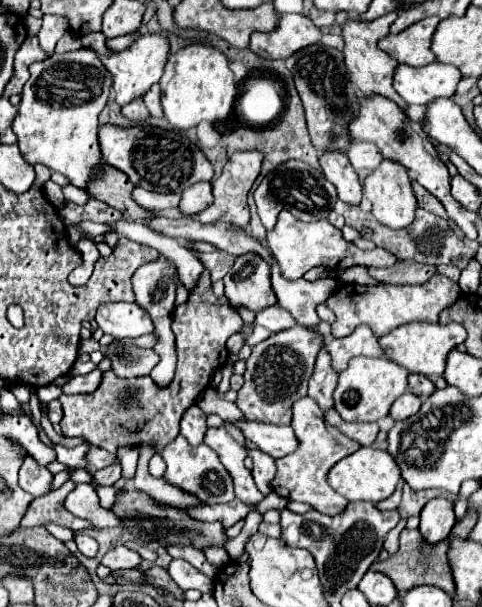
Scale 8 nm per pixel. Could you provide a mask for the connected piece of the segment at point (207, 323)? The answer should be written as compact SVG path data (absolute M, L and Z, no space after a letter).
M206 269L202 273L196 289L190 291L190 301L176 307L176 311L174 311L174 335L176 335L176 353L178 353L178 367L176 367L174 381L168 387L160 389L150 377L120 379L112 371L106 371L100 387L92 395L62 395L60 397L62 411L64 411L64 417L60 421L60 427L62 427L60 435L62 437L80 437L82 435L82 437L86 437L88 443L102 447L110 453L116 453L116 449L120 445L154 445L158 451L162 451L162 447L178 435L178 423L180 423L184 411L190 405L194 405L198 401L198 397L202 395L202 391L208 387L210 373L226 363L228 351L226 351L224 343L232 333L238 333L240 329L242 329L240 315L228 307L228 299L216 297L212 293L210 271Z

